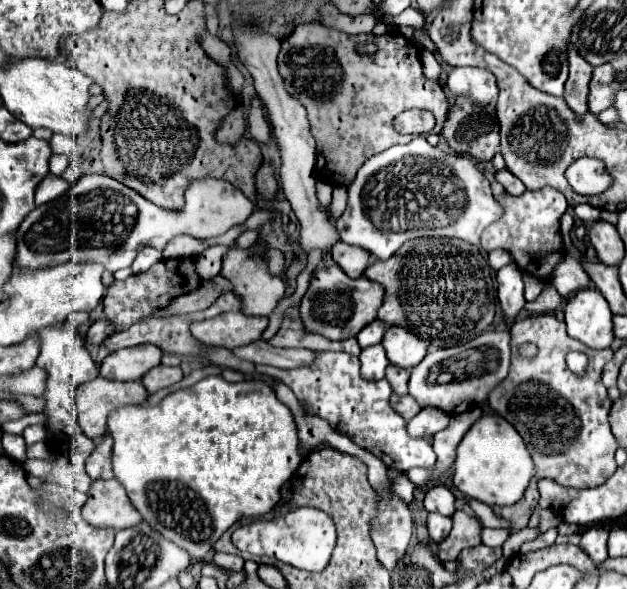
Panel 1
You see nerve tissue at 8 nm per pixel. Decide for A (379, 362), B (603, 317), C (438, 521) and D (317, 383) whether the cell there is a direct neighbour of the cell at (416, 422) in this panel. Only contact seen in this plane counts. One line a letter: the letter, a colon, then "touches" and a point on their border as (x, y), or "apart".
A: apart
B: apart
C: apart
D: touches (414, 436)

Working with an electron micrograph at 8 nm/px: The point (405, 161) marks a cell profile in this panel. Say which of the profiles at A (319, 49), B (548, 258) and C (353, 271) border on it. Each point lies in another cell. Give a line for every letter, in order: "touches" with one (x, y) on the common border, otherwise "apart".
A: touches (375, 154)
B: touches (494, 220)
C: touches (357, 246)

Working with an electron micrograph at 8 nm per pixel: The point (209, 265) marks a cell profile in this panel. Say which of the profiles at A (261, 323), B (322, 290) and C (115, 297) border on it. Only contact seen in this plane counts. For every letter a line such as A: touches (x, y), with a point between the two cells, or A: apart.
A: apart
B: apart
C: touches (198, 272)

